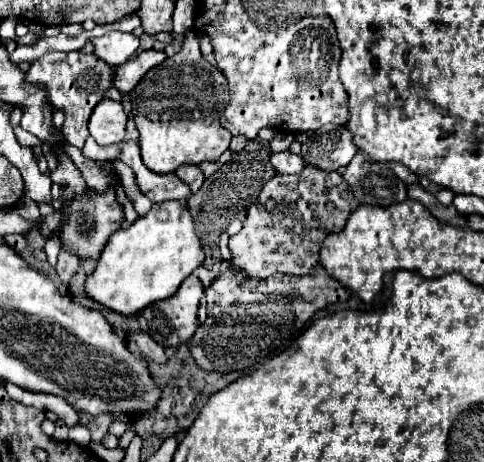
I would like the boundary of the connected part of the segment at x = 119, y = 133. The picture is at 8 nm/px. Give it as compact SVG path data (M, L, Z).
M104 98L100 104L96 104L92 116L90 116L90 136L100 144L116 144L124 140L124 128L126 128L126 112L120 102Z

